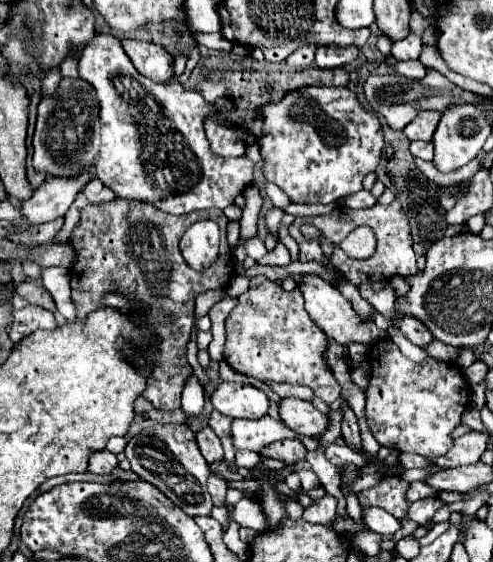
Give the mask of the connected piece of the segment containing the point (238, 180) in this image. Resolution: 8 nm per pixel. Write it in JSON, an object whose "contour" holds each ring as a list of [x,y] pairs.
{"contour":[[[99,32],[87,50],[79,56],[79,76],[87,80],[95,90],[101,104],[101,152],[95,162],[97,178],[109,186],[119,198],[145,200],[169,214],[187,214],[203,208],[227,208],[233,204],[235,196],[241,194],[253,182],[253,162],[245,156],[225,158],[213,154],[203,130],[203,118],[213,114],[225,126],[231,126],[225,116],[215,110],[201,94],[183,88],[179,80],[153,82],[141,76],[131,64],[129,56],[123,52],[119,38],[113,34]]]}

